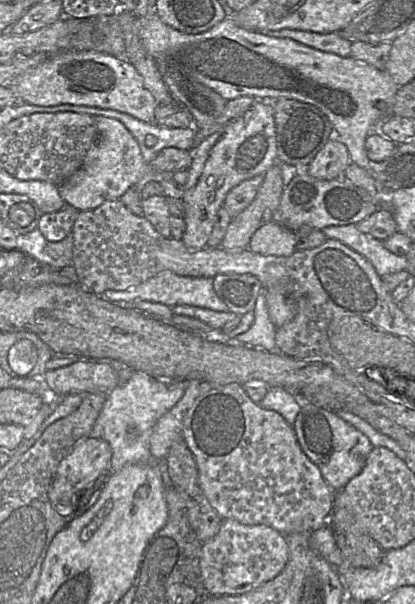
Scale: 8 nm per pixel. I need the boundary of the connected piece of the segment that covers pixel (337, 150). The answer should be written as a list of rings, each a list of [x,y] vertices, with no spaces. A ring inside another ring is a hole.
[[[335,136],[316,154],[306,171],[317,179],[332,180],[338,178],[350,163],[347,147]]]

